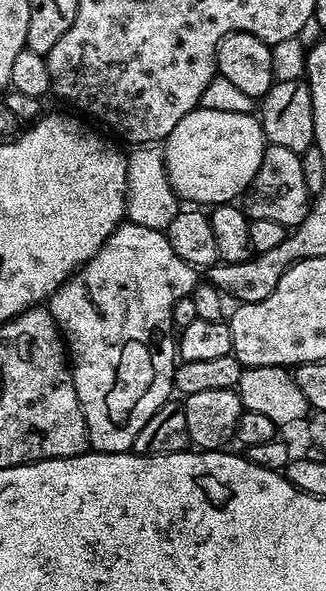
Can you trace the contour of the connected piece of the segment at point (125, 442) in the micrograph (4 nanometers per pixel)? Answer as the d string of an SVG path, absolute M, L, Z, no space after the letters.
M124 221L122 226L119 226L112 232L109 240L105 242L103 247L51 295L49 309L53 317L55 317L56 324L59 325L66 349L73 359L77 400L81 404L81 412L85 416L87 441L92 451L100 454L128 453L135 445L137 432L141 432L141 428L145 428L149 416L153 416L153 412L157 412L157 408L161 408L172 397L175 367L177 365L177 350L174 345L167 346L167 329L171 330L173 326L171 313L173 312L174 304L182 297L191 296L195 290L197 285L195 274L197 274L196 267L185 264L185 260L181 260L181 256L177 256L177 252L173 252L173 244L169 244L164 231L154 230L153 228L141 228L141 224Z

